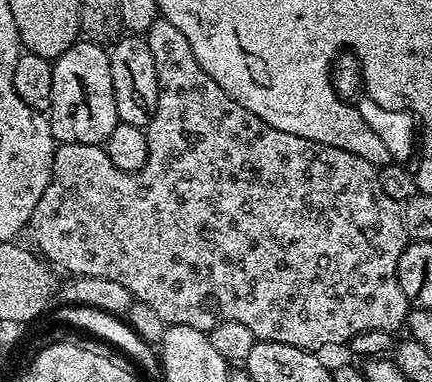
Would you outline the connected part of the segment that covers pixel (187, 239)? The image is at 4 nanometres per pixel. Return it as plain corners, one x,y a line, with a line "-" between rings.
158,18
147,29
144,38
148,49
152,49
152,61
156,61
158,78
158,108
149,127
145,128
148,161
142,171
121,171
112,165
112,161
108,161
105,150
97,143
55,146
48,189
44,189
40,201
36,201
36,209
32,209
28,224
28,235
34,238
33,246
40,252
41,258
55,268
63,267
70,271
71,276
108,277
108,281
117,281
134,295
135,300
146,302
156,309
167,325
192,325
192,329
208,333
220,325
220,321
240,321
240,325
252,329
255,340
283,343
315,353
322,353
325,347
334,347
337,343
349,344
356,333
364,333
368,329
397,332
397,327
407,322
412,307
404,297
404,289
400,289
398,280
400,253
404,253
408,240
402,204
384,193
380,186
379,168
364,161
364,157
356,157
356,153
348,153
348,149
296,137
296,133
284,133
280,129
272,129
268,121
260,121
256,113
244,109
242,103
228,97
228,93
224,93
224,89
220,89
220,85
216,85
216,81
212,81
204,69
200,69
200,61
196,61
196,53
192,53
188,37
184,37
184,33
180,33
172,21

